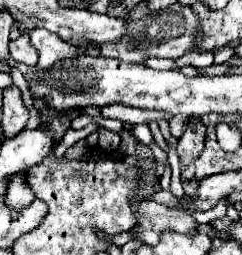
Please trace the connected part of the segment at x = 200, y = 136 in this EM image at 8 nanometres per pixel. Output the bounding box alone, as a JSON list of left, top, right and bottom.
[178,118,206,196]

